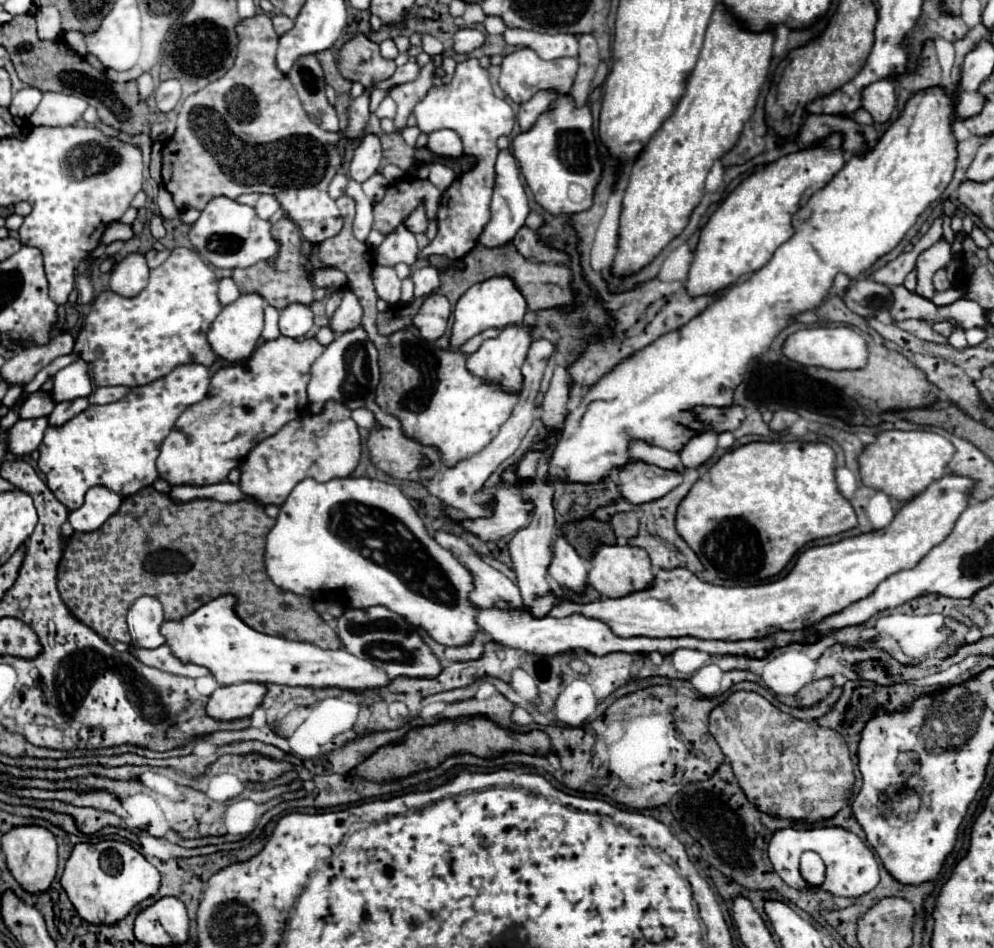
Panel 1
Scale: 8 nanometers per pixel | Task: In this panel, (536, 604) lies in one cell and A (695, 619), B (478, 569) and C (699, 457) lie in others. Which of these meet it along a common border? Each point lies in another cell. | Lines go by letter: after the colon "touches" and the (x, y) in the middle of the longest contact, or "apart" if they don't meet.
A: touches (555, 605)
B: touches (520, 594)
C: apart

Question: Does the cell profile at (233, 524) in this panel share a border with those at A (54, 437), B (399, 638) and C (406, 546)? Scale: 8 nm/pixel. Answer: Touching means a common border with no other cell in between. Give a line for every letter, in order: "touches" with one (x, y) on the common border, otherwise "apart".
A: touches (137, 491)
B: touches (338, 634)
C: touches (272, 579)

